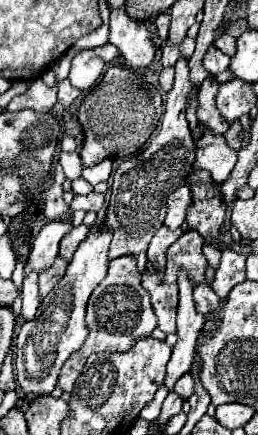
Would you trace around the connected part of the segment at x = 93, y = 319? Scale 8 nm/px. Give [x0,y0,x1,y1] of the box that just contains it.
[58,255,156,393]

